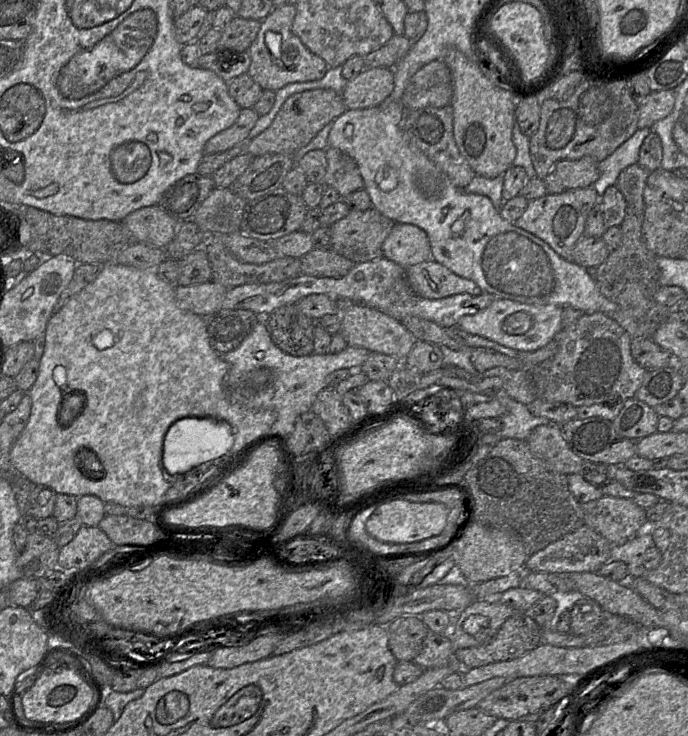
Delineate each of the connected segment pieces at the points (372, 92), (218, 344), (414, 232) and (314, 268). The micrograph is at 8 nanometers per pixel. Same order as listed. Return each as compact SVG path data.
M365 68L346 82L342 98L347 109L372 108L382 104L390 96L393 88L392 68Z
M222 309L207 318L211 347L219 354L237 348L259 321L260 316L247 309Z
M395 224L382 245L382 253L403 268L431 259L426 232L411 224Z
M331 248L312 249L300 258L302 273L311 276L341 278L355 263Z

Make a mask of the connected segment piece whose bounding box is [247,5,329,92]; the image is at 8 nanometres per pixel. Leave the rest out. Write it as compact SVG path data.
M295 5L273 8L261 21L257 37L247 50L251 58L247 73L263 90L276 92L291 83L319 80L329 68L327 63L312 53L293 32L295 15Z

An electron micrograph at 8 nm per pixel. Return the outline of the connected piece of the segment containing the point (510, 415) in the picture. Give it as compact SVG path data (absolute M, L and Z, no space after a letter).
M504 392L494 396L504 407L504 414L499 417L502 420L503 438L526 440L537 426L554 423L545 417L534 415L526 404L515 401Z

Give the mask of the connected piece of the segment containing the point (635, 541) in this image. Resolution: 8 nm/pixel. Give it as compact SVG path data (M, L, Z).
M652 534L635 536L622 545L613 545L611 560L625 562L631 571L631 577L642 576L645 568L642 566L644 552L655 546Z

